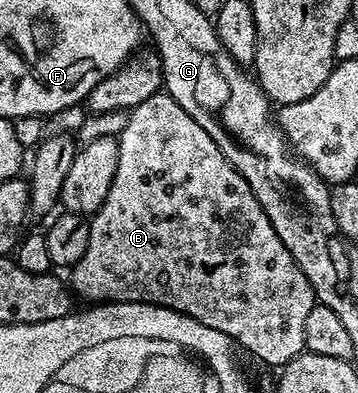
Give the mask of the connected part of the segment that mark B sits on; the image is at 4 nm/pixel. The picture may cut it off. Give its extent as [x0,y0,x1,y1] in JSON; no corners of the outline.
[66,92,317,368]

